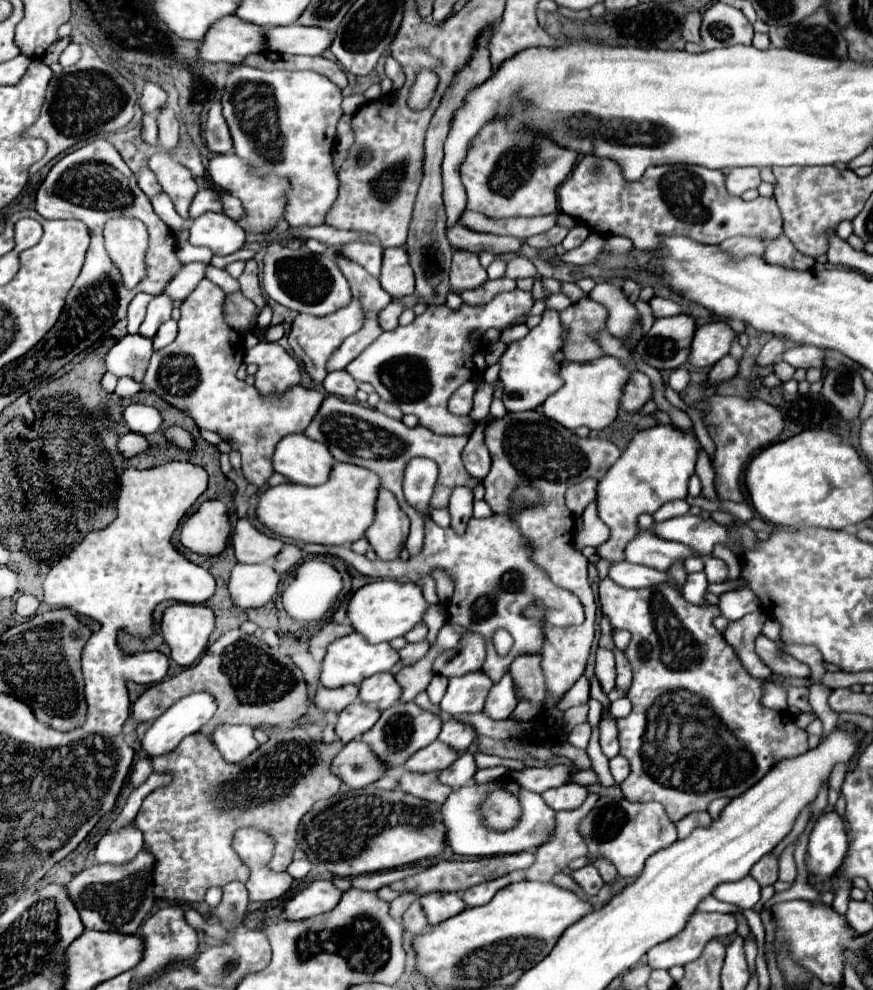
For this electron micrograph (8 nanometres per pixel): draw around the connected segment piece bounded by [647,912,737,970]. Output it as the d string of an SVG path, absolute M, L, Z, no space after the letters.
M695 912L689 918L683 932L673 936L671 940L657 944L647 952L647 960L651 968L669 970L673 966L685 966L691 960L701 956L705 942L711 938L727 936L737 930L735 914L717 914L717 912Z

